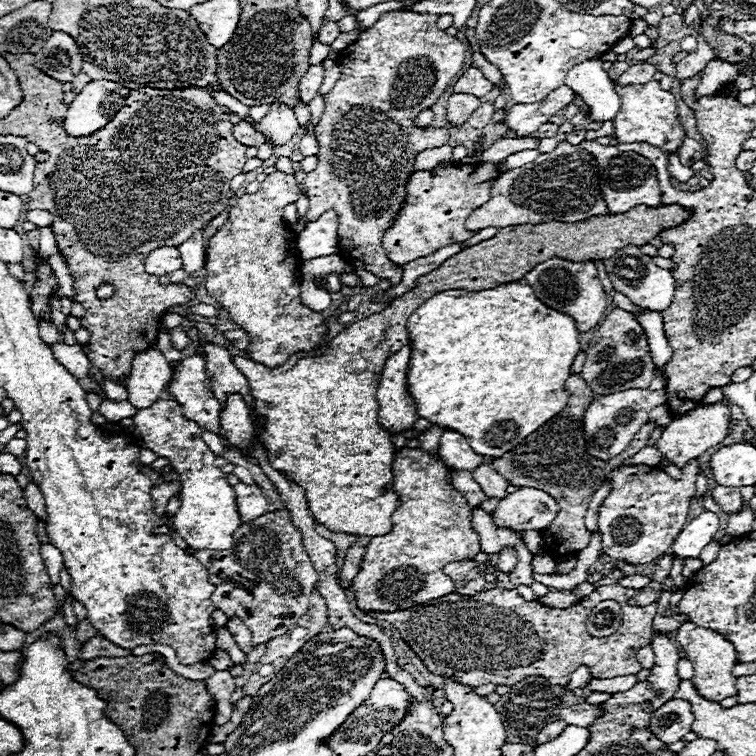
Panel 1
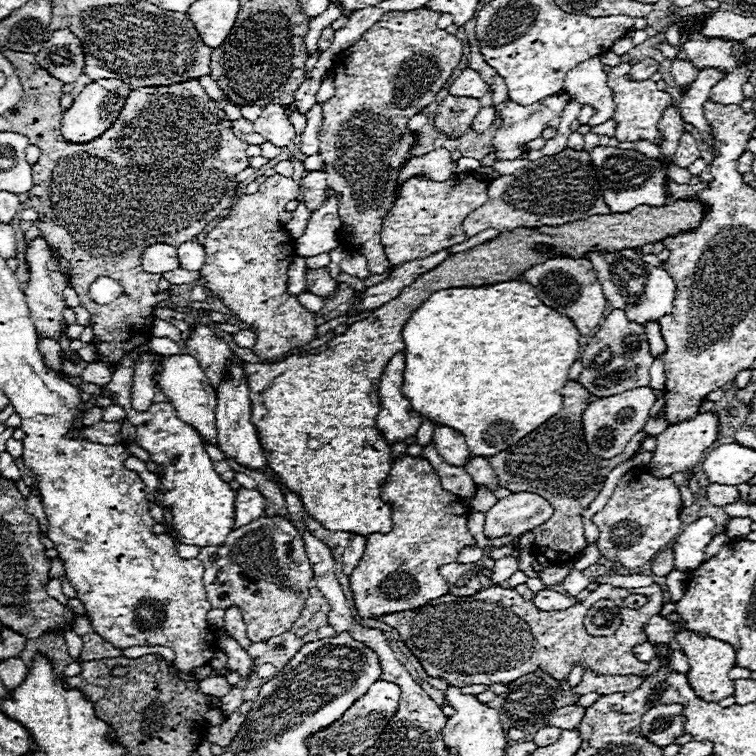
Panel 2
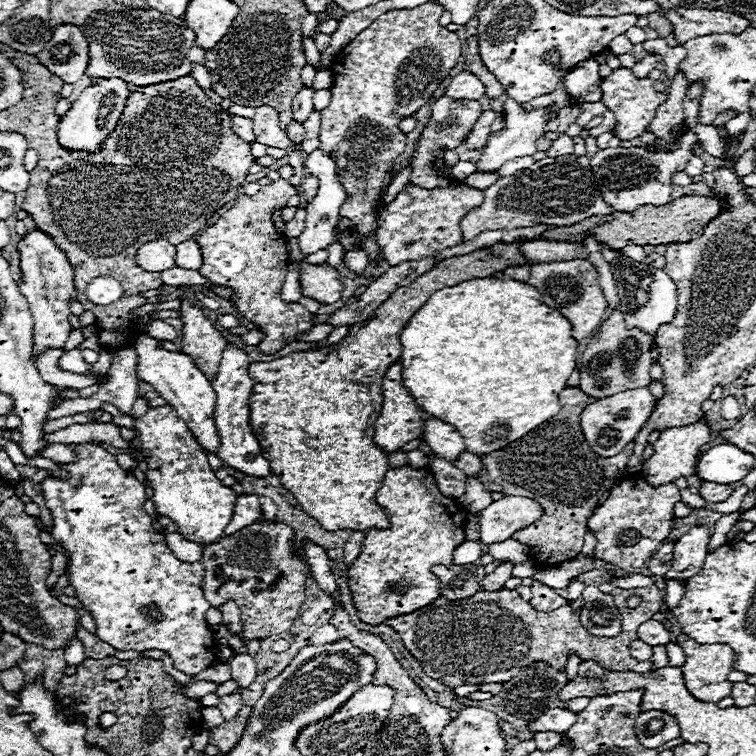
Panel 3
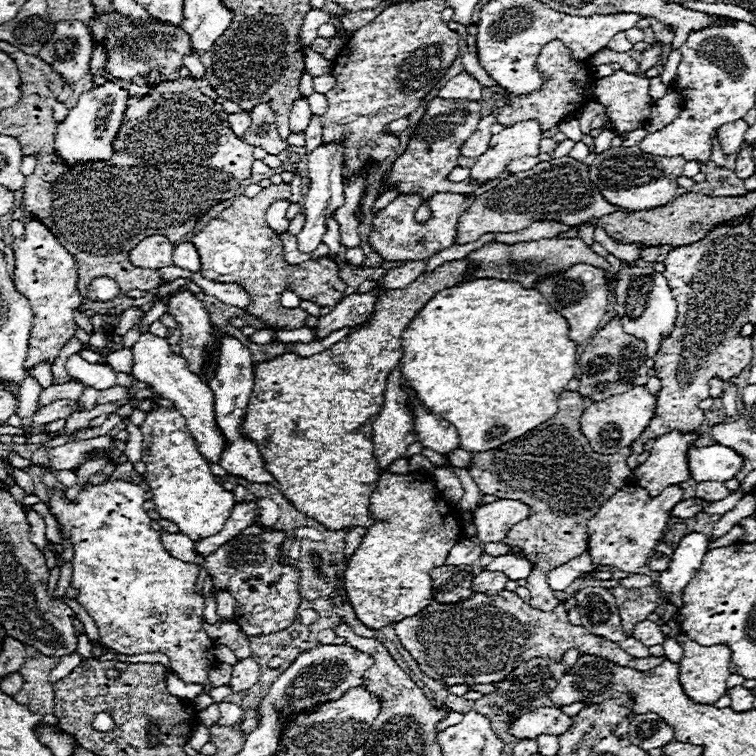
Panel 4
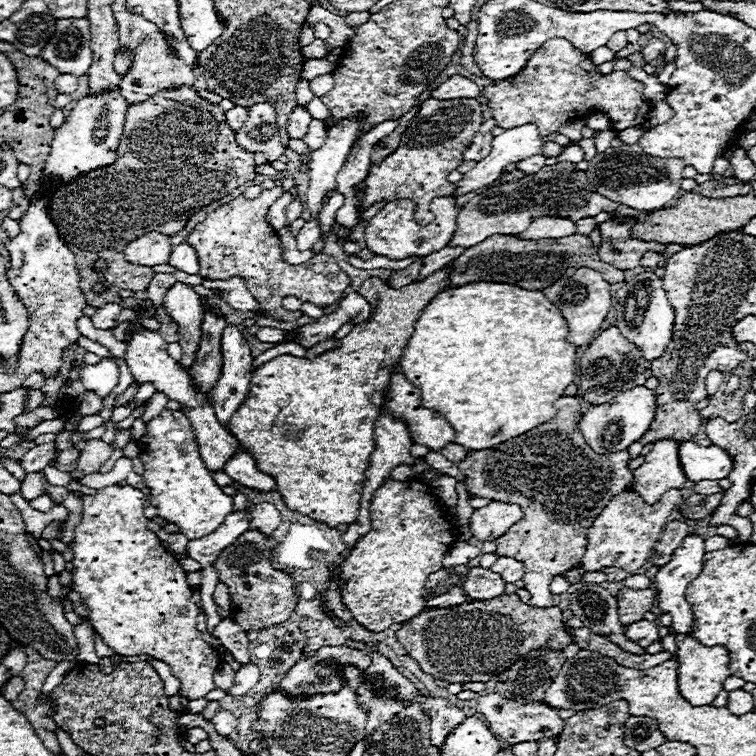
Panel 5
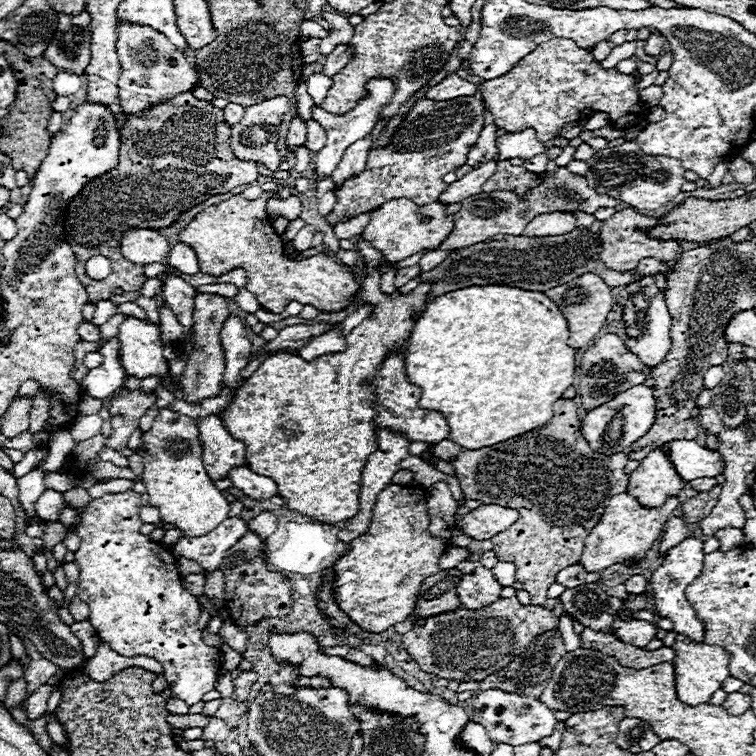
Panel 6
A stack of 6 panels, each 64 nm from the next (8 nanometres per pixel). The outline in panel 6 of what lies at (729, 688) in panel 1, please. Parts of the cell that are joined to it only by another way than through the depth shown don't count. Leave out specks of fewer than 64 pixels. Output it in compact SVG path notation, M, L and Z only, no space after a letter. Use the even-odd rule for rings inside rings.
M678 636L674 642L674 664L676 664L676 694L680 700L686 704L698 706L704 702L710 702L712 694L722 688L722 682L730 676L728 664L730 664L730 654L720 648L720 646L708 646L708 644L698 644L690 640L688 636Z

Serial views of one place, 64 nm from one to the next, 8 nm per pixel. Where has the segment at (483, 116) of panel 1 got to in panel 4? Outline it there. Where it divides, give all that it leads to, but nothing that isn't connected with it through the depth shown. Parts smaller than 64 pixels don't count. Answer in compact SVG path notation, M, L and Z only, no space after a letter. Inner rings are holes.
M488 114L480 120L476 132L472 132L472 136L462 144L462 154L464 156L480 156L488 150L488 142L492 138L490 134L490 126L496 122L494 114Z

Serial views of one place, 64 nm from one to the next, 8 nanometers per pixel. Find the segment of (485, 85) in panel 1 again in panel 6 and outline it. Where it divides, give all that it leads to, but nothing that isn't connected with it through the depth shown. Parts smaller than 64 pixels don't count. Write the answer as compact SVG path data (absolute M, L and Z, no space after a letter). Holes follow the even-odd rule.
M450 74L440 84L432 86L426 92L426 98L440 102L440 100L450 100L450 98L460 98L460 96L476 96L476 94L478 94L478 88L472 82L460 78L458 74Z

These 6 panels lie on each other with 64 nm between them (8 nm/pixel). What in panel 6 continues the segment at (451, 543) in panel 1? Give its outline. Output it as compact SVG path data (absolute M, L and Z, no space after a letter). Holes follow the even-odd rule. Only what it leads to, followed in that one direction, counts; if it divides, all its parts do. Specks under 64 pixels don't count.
M388 484L376 498L368 532L352 540L348 554L336 560L336 602L362 630L380 634L416 612L422 582L440 572L440 556L448 550L448 542L432 536L428 526L426 490Z

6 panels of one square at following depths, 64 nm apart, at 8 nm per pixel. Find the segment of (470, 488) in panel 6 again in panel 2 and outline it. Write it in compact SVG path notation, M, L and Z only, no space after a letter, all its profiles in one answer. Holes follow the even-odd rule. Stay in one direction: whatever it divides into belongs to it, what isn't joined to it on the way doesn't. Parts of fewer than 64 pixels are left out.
M568 380L566 386L562 388L562 396L564 396L564 410L560 410L540 428L524 436L524 440L488 458L496 476L500 476L502 488L508 488L512 492L540 492L540 496L548 496L548 502L556 508L556 514L552 516L552 520L548 520L548 524L542 524L540 528L532 530L538 552L542 552L552 562L560 560L558 552L570 552L572 556L586 548L584 526L582 526L582 516L586 508L600 492L608 472L616 468L620 462L632 458L634 452L640 448L642 440L648 438L648 434L640 430L628 442L626 450L612 460L586 456L588 448L582 432L582 412L592 402L592 394L578 380ZM542 590L536 594L536 598L532 600L538 608L544 608L544 610L564 610L564 608L570 608L576 604L576 598L574 596L566 596L556 590Z

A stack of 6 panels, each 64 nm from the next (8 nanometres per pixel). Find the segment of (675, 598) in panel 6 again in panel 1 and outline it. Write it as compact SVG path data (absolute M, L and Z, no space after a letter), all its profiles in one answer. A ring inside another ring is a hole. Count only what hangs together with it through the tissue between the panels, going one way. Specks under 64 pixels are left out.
M704 510L698 518L684 526L680 536L676 538L676 544L672 544L672 552L682 558L698 558L702 548L714 540L718 526L718 516L710 510Z

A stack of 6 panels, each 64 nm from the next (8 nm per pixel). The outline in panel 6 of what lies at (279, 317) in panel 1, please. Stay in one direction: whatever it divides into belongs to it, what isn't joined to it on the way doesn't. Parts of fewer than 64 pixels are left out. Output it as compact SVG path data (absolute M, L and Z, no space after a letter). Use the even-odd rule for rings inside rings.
M264 192L256 200L246 200L237 194L226 202L210 206L180 232L180 240L196 248L202 274L222 276L234 268L244 268L248 274L246 288L258 298L260 306L272 314L284 312L290 300L310 304L322 312L344 310L360 290L354 276L326 254L316 254L304 262L288 260L284 256L284 242L268 220L266 202L272 196L274 192ZM206 262L210 262L210 266Z

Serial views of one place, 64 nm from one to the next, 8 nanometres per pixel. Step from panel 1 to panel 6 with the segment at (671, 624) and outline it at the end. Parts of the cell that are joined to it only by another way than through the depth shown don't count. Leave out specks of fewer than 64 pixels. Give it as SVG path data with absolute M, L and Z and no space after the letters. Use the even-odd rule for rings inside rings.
M616 618L616 636L620 640L624 640L626 644L632 644L632 646L638 646L638 648L644 648L652 638L656 638L656 626L646 622L646 620L620 620Z

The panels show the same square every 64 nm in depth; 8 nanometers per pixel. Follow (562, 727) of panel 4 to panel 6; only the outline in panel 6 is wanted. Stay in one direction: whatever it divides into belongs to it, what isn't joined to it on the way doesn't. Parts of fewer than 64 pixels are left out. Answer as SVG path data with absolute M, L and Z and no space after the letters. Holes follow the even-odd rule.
M494 688L476 694L472 708L474 708L472 718L476 722L484 724L484 728L488 728L488 736L492 736L492 740L496 740L496 744L504 742L504 744L516 746L516 744L526 744L532 740L542 740L542 738L550 736L558 724L554 710L544 706L540 700L536 700L532 696L508 694L508 692L494 690Z

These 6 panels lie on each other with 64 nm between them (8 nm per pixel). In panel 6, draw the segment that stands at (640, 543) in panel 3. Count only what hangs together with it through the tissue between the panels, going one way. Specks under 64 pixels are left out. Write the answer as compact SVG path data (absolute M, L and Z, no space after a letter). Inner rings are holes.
M628 492L612 496L610 504L606 506L598 524L590 530L590 534L586 538L586 546L584 546L580 564L584 566L586 572L600 572L600 570L610 568L612 564L618 564L618 562L630 564L630 562L636 562L636 560L644 558L646 552L652 548L654 540L658 540L666 520L672 514L672 510L676 510L678 506L680 506L678 496L670 496L658 508L644 508Z

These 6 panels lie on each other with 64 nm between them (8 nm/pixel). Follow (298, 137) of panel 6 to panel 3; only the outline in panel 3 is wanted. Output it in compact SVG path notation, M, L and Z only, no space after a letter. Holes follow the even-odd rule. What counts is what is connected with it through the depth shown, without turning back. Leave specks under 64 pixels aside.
M300 88L300 92L294 96L294 104L292 104L292 110L294 110L294 118L298 122L306 122L310 112L314 110L314 104L312 104L312 94L314 94L314 88Z

